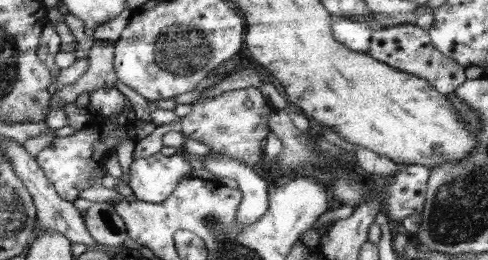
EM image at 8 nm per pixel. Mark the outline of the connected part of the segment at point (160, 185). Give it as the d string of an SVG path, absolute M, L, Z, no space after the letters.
M184 152L172 156L156 153L133 160L127 184L137 200L162 202L171 196L181 178L192 176L192 168Z

